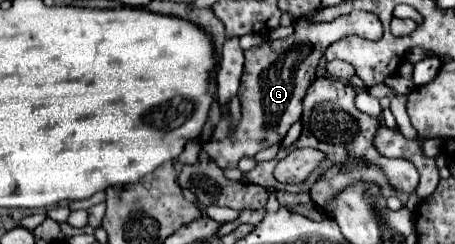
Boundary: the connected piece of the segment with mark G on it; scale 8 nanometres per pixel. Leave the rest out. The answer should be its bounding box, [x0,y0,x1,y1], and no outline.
[204,17,334,169]

